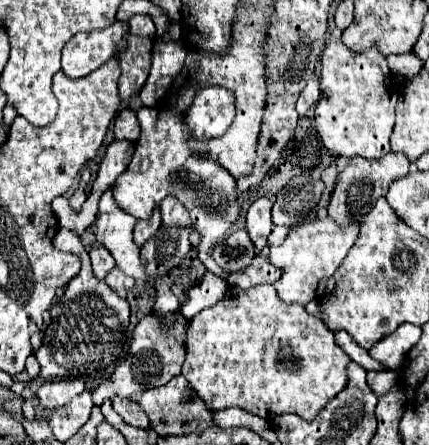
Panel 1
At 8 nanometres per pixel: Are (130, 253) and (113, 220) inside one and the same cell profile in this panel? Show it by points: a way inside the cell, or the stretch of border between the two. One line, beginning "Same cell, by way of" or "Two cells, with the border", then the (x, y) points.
Same cell, by way of (124, 236)

